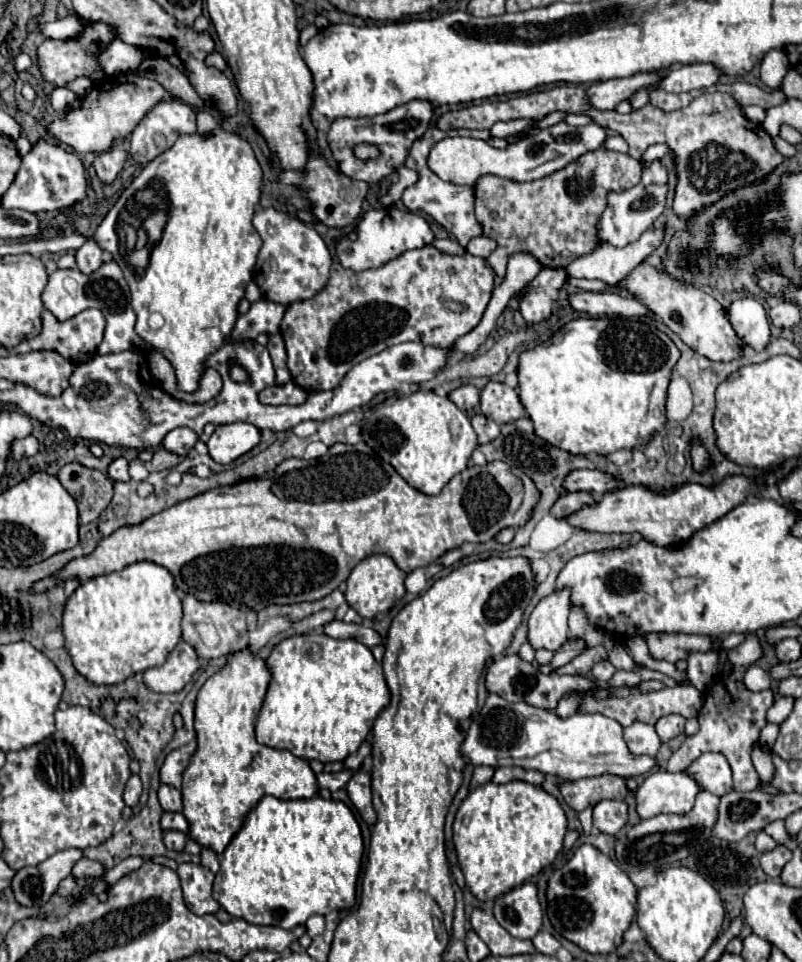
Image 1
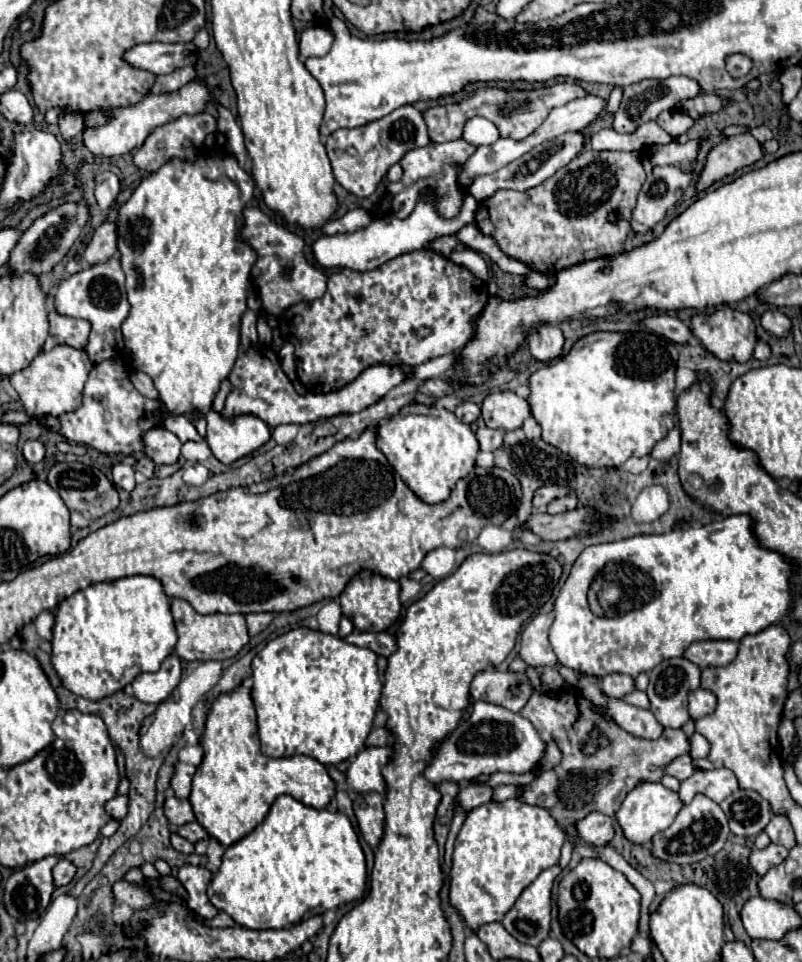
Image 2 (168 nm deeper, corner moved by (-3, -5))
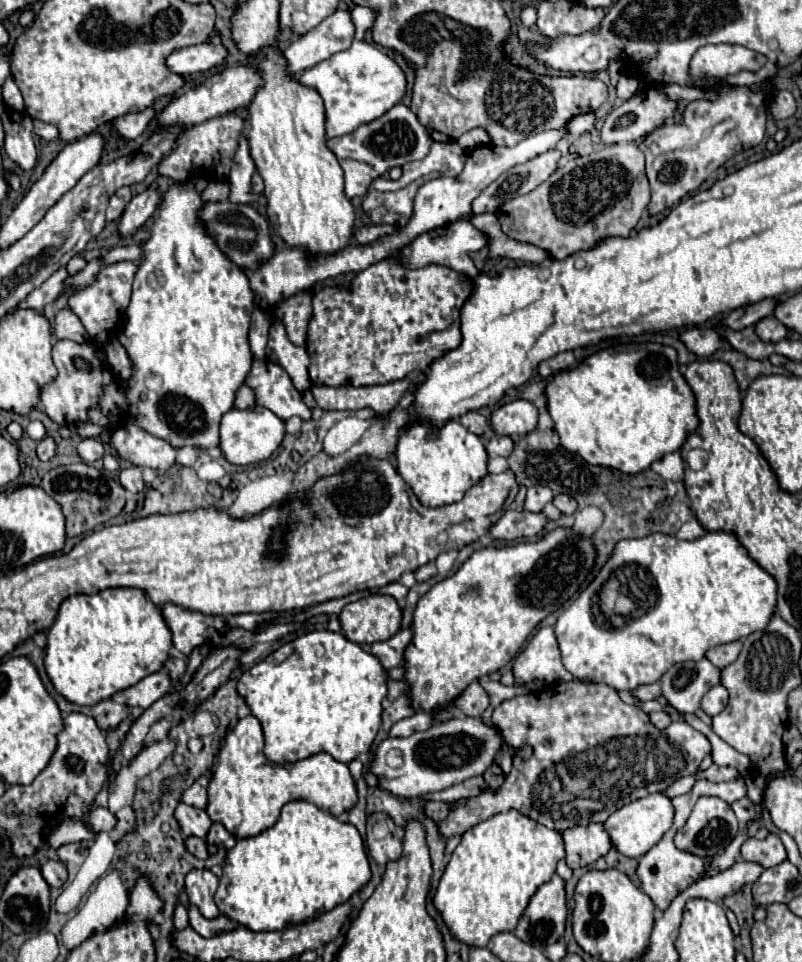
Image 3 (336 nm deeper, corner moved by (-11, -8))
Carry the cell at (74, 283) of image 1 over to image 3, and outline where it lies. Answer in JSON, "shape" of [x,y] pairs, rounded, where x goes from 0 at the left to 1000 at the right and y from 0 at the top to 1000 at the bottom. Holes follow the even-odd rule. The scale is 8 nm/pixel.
{"shape":[[[150,271],[150,273],[132,275],[112,298],[87,307],[87,311],[85,311],[87,321],[97,327],[97,332],[112,346],[112,352],[120,361],[127,361],[127,357],[132,352],[147,348],[147,344],[152,340],[155,323],[160,319],[160,311],[165,305],[165,292],[167,292],[170,282],[172,282],[172,275],[167,271]]]}

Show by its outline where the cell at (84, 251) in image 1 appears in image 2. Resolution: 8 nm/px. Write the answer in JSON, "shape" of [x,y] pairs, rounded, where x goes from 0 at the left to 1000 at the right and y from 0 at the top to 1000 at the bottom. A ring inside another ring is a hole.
{"shape":[[[132,231],[125,237],[120,237],[102,268],[112,277],[117,277],[117,274],[130,274],[135,268],[142,266],[142,262],[145,262],[145,233]]]}

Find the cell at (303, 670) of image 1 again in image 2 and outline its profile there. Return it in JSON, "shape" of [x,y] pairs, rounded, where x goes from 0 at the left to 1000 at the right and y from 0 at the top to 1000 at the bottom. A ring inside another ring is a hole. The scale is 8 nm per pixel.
{"shape":[[[369,653],[334,667],[314,686],[314,707],[327,784],[337,788],[379,784],[401,794],[421,794],[454,780],[454,769],[464,759],[476,717],[469,696],[469,680],[461,674],[449,674],[429,667],[426,663],[387,653]]]}

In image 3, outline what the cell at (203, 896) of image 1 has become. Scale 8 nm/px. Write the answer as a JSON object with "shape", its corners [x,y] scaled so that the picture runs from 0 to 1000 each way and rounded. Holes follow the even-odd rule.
{"shape":[[[242,903],[232,910],[232,928],[237,932],[237,939],[244,941],[257,955],[267,955],[274,951],[267,939],[269,924],[272,912],[259,903]]]}

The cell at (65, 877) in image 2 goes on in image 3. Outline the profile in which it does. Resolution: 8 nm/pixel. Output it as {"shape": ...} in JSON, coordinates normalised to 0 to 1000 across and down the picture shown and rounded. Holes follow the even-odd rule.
{"shape":[[[57,895],[57,897],[50,901],[50,907],[52,907],[52,912],[57,914],[57,918],[60,918],[62,922],[77,922],[80,916],[85,914],[82,901],[80,901],[75,895]]]}

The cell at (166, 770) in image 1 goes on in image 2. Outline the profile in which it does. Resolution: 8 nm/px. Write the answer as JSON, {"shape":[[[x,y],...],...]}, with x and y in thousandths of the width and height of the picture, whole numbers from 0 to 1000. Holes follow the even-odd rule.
{"shape":[[[222,792],[217,796],[217,805],[214,805],[212,817],[214,817],[219,830],[234,830],[237,827],[237,813],[239,813],[242,802],[244,802],[244,798],[237,796],[237,794]]]}

